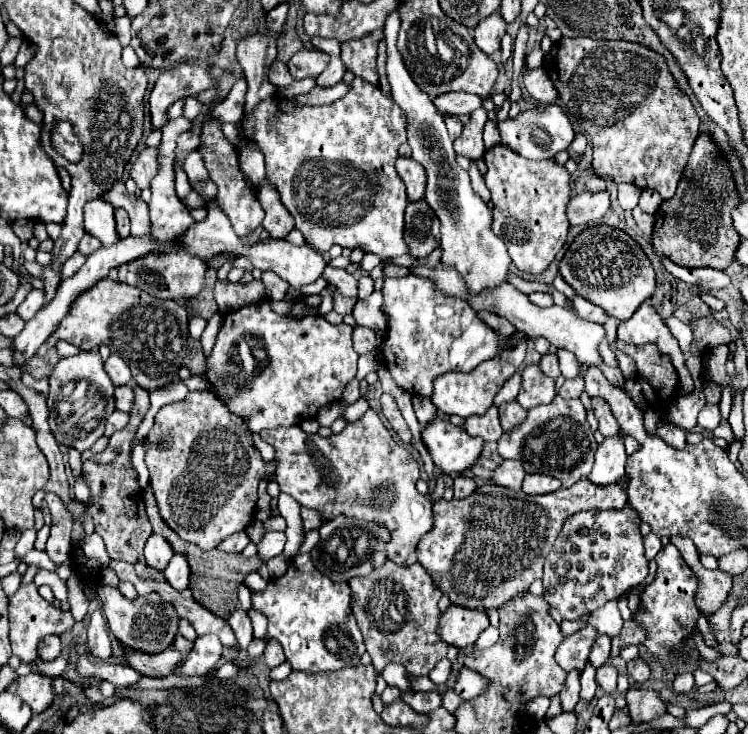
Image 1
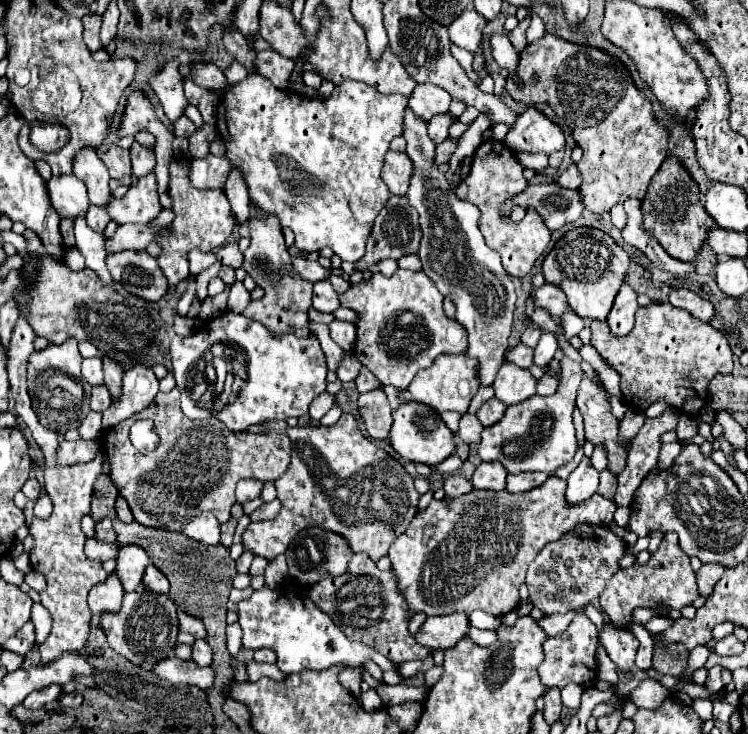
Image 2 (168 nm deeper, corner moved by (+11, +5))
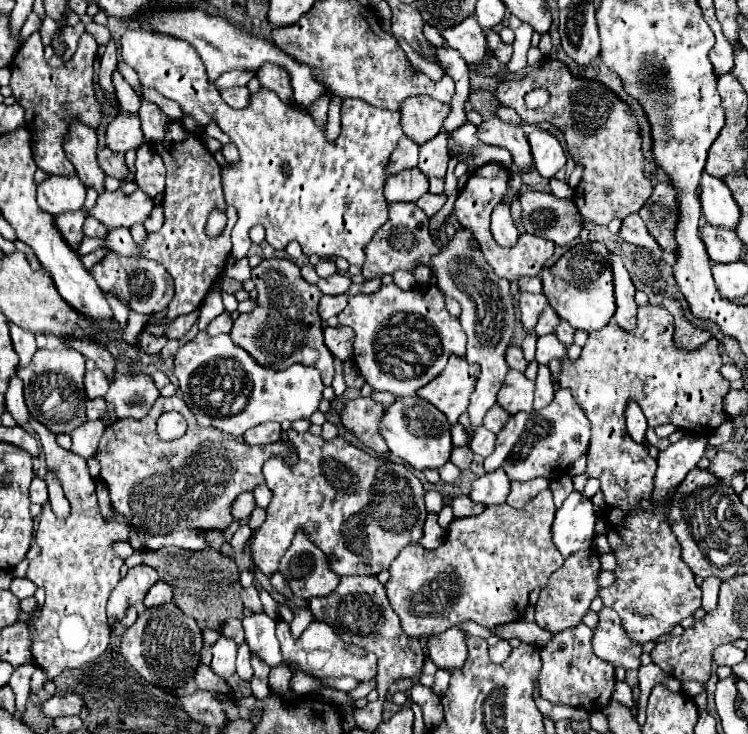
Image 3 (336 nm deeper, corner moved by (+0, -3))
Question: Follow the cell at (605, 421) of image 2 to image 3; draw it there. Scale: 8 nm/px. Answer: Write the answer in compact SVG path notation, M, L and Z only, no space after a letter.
M641 306L637 314L635 332L627 334L625 330L619 330L615 322L607 324L601 330L591 332L581 358L563 360L563 372L559 378L561 388L571 390L573 398L585 410L591 422L587 472L591 478L601 480L601 490L605 494L605 516L609 518L611 528L617 530L619 536L623 538L623 546L615 552L617 564L619 564L615 568L617 582L613 588L601 590L599 596L607 608L613 608L619 614L627 636L637 644L657 640L659 636L667 634L675 624L679 624L683 618L693 616L701 608L701 588L695 584L695 574L689 570L689 566L683 564L681 546L675 534L671 534L671 528L667 526L667 506L676 488L671 490L663 506L655 506L655 502L651 502L653 476L657 470L657 462L649 456L643 444L637 444L631 440L625 428L623 408L629 400L635 400L641 406L643 414L647 416L647 422L651 428L663 422L671 422L677 428L689 430L693 434L711 432L713 428L717 428L721 422L727 420L723 410L723 398L731 390L731 382L721 376L723 360L719 354L719 340L711 338L697 350L683 350L675 346L673 334L675 334L673 316L663 306Z

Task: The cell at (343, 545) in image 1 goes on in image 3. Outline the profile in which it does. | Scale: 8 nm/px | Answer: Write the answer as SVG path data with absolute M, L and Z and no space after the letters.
M305 534L295 536L291 548L279 564L279 572L289 580L293 594L303 600L313 596L329 596L341 580L341 576L331 570L327 554L307 540Z

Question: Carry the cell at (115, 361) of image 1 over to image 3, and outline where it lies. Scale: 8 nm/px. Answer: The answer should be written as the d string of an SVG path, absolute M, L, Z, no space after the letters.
M95 368L93 372L87 372L85 374L85 390L87 390L87 398L105 396L107 390L109 390L107 376L99 368Z

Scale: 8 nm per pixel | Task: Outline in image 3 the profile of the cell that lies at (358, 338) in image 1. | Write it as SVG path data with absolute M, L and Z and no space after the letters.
M327 326L325 332L325 346L331 350L331 354L335 358L341 358L341 360L347 360L353 356L353 340L355 340L355 332L347 326Z

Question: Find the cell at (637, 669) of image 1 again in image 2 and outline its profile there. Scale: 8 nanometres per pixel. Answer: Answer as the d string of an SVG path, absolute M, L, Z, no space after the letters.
M604 624L604 628L598 632L598 640L602 648L606 650L608 658L624 672L634 668L634 658L638 650L638 640L630 630L618 630L610 624Z

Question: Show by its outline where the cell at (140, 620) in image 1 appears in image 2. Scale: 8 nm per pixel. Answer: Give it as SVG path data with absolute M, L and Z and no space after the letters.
M150 590L124 594L122 610L118 614L102 616L102 630L114 652L130 660L134 666L150 670L156 662L172 656L178 644L180 628L176 604L168 598L168 594L154 594Z

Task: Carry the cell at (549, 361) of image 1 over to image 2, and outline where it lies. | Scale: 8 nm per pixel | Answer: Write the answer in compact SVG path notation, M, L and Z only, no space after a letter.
M516 344L514 348L510 348L506 352L506 360L512 362L512 364L516 364L516 366L520 366L520 368L530 368L534 364L532 356L534 356L534 350L528 348L528 346L524 346L524 344Z

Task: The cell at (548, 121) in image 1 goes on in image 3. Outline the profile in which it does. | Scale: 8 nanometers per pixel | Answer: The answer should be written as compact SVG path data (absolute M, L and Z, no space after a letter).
M537 128L535 132L529 134L529 144L533 154L533 164L541 176L553 178L565 166L567 152L551 132Z

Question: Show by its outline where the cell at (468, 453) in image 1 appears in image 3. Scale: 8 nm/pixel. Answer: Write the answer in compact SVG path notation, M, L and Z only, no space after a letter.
M411 396L411 398L399 398L387 408L387 414L383 418L381 434L387 440L387 446L393 456L405 460L415 470L425 468L441 468L451 458L453 442L449 432L447 418L429 402L423 402L423 398Z

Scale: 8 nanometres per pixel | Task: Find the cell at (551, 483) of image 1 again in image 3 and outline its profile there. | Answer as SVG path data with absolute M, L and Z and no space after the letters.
M535 478L531 482L511 482L511 494L507 498L507 504L515 508L523 508L541 490L549 488L549 482L551 482L549 478Z

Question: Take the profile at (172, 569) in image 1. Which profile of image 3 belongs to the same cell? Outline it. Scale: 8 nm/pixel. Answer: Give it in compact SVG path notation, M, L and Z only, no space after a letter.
M157 582L149 594L145 596L145 606L151 608L151 606L161 606L161 604L167 604L173 600L173 592L171 592L171 586L167 586L167 582Z

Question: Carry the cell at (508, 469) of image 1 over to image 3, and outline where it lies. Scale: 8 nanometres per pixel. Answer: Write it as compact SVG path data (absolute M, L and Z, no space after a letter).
M495 470L489 474L479 476L471 486L471 500L481 502L485 506L489 504L503 504L511 492L511 482L505 474L505 470Z

